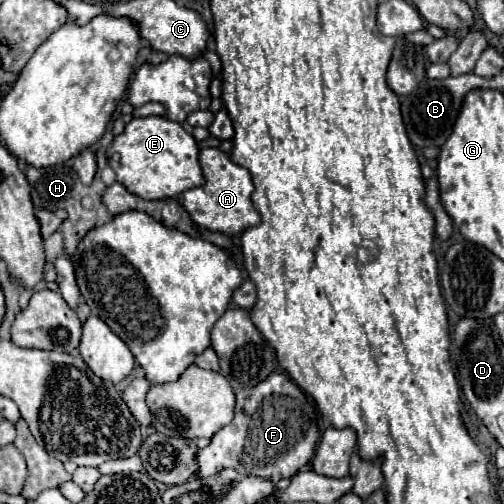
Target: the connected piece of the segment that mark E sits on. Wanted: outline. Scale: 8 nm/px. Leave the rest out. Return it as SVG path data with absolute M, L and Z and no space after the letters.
M158 115L132 119L124 131L114 137L108 149L108 165L114 169L116 181L142 199L178 197L186 189L204 183L196 139L180 123Z

